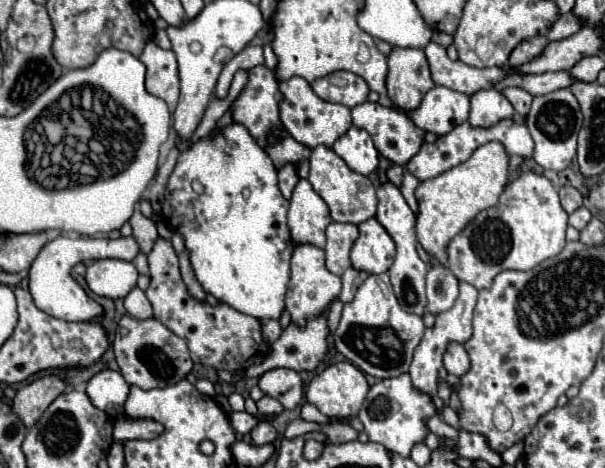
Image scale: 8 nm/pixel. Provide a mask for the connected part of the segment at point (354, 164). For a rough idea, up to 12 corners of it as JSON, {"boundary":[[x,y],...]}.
{"boundary":[[352,126],[332,150],[358,174],[378,166],[370,134]]}

